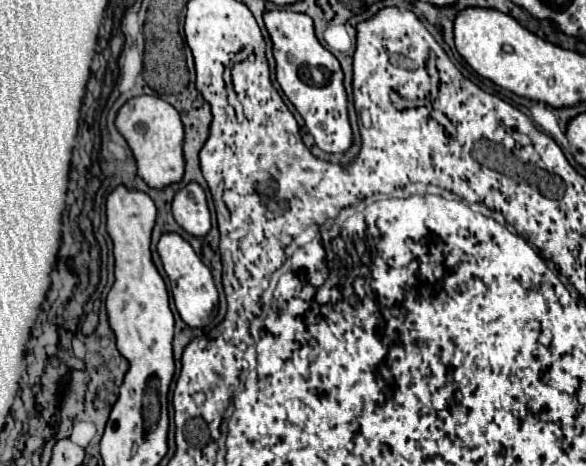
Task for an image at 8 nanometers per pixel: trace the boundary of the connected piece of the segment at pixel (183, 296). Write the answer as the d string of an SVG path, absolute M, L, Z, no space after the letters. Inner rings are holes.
M163 234L157 244L157 252L159 252L163 268L167 272L173 300L175 300L175 306L177 306L183 322L191 328L207 326L219 308L219 292L215 288L211 270L199 260L199 256L193 252L189 242L183 240L179 234Z

